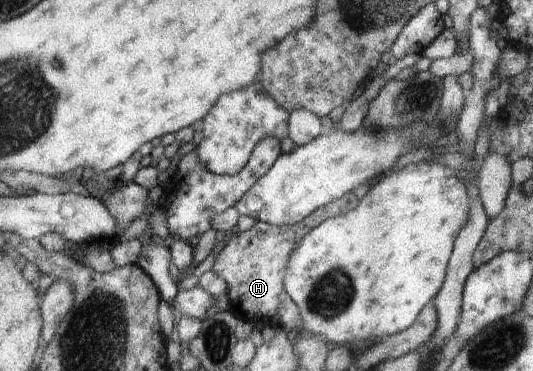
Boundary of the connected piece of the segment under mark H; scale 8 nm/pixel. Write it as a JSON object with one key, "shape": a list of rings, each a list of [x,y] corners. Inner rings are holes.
{"shape":[[[349,192],[335,202],[312,211],[312,214],[301,223],[271,225],[264,221],[257,221],[252,229],[232,237],[226,243],[226,247],[220,251],[212,270],[227,285],[227,293],[223,298],[226,306],[231,307],[232,315],[238,320],[250,321],[254,325],[259,323],[264,327],[271,326],[288,331],[295,329],[302,334],[299,307],[290,300],[283,287],[286,265],[291,258],[292,249],[302,241],[304,235],[310,233],[322,221],[337,214],[348,213],[357,206],[359,206],[359,200],[353,192]]]}

